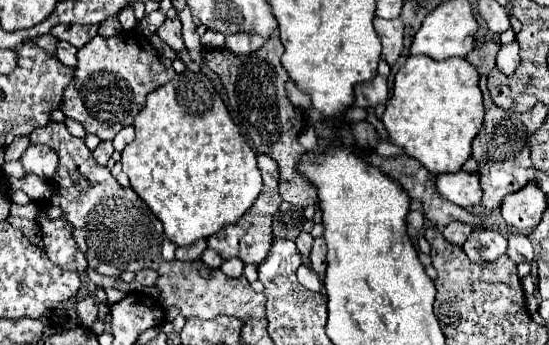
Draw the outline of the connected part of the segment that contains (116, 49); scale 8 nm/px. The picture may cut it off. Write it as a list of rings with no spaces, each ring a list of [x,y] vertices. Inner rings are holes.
[[[120,32],[112,38],[96,36],[86,46],[78,50],[78,66],[72,84],[64,92],[62,112],[66,112],[68,118],[80,122],[88,134],[96,134],[100,140],[112,140],[122,128],[130,126],[134,122],[134,116],[144,108],[146,94],[160,88],[162,84],[170,82],[174,78],[174,70],[160,64],[158,52],[146,42],[146,38],[138,32]]]

